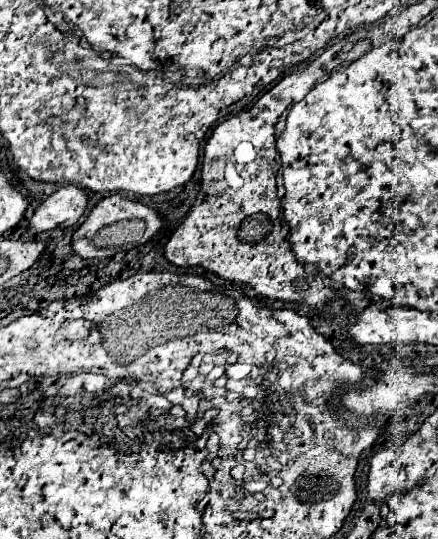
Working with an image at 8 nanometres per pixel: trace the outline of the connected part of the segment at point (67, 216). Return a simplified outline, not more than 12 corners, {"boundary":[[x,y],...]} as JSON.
{"boundary":[[78,186],[52,192],[32,214],[28,230],[78,222],[88,204]]}

